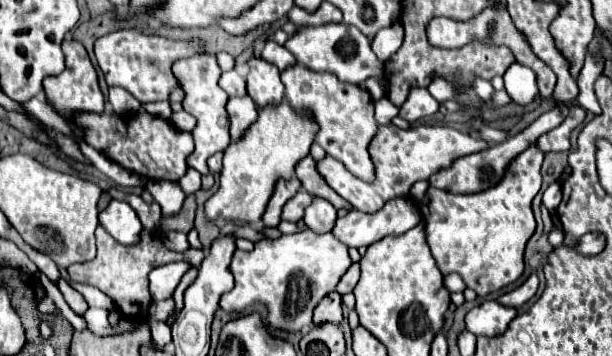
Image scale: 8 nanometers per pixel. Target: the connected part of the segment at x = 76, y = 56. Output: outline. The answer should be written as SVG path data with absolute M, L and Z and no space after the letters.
M70 39L70 41L62 41L62 51L66 55L66 69L60 75L54 77L46 77L44 79L44 91L46 91L46 99L48 103L70 123L68 115L72 111L92 111L92 113L100 113L104 111L104 95L98 87L98 75L96 69L90 63L90 57L84 49L82 43Z

